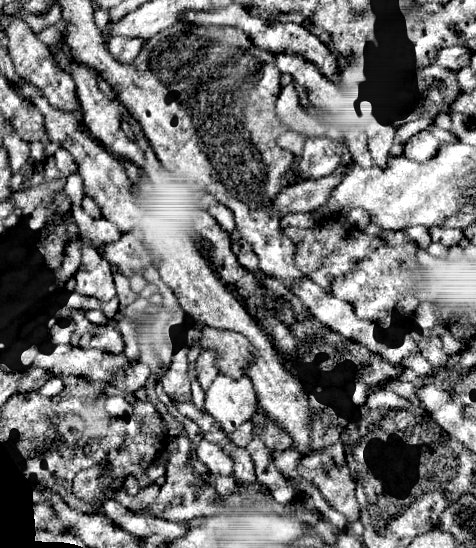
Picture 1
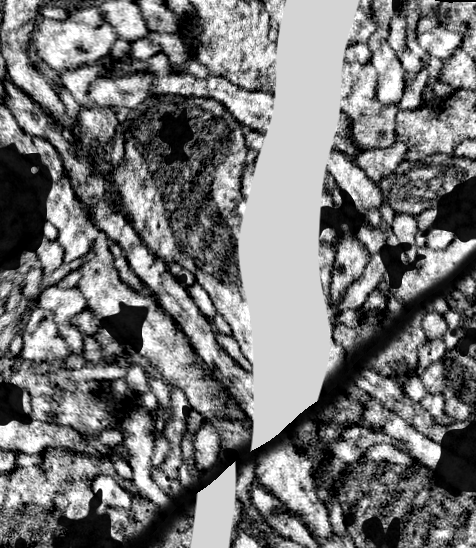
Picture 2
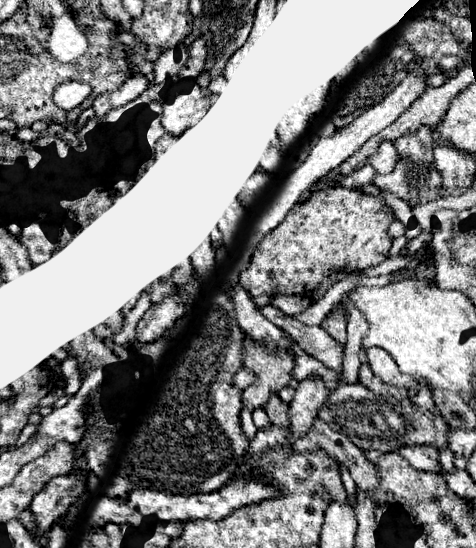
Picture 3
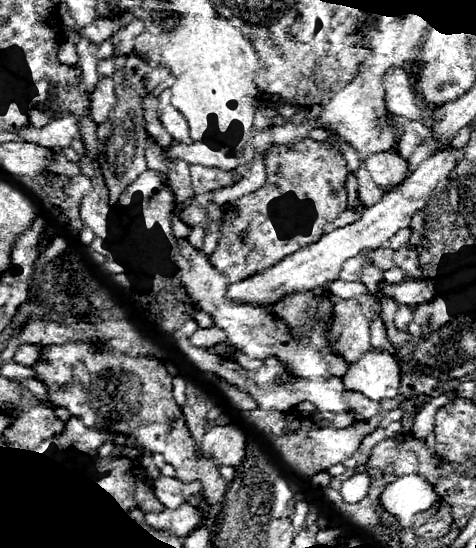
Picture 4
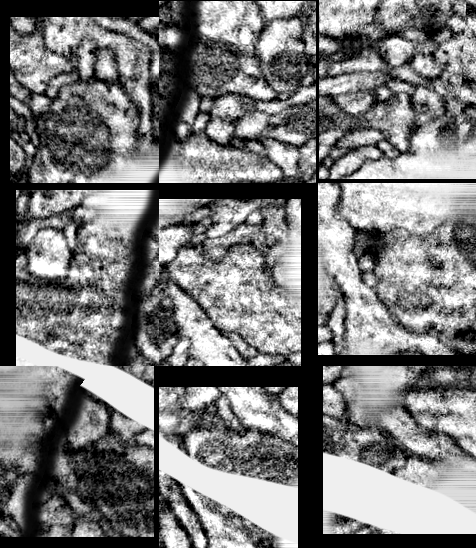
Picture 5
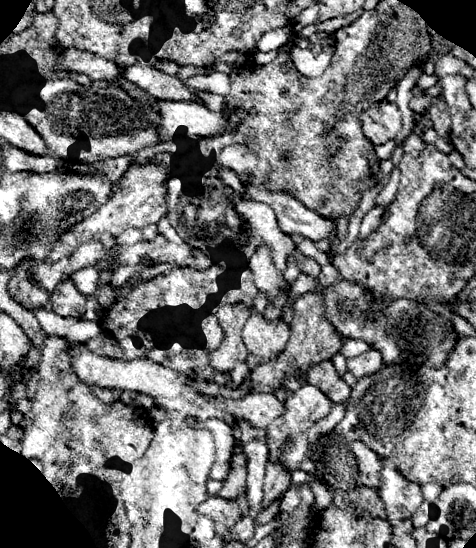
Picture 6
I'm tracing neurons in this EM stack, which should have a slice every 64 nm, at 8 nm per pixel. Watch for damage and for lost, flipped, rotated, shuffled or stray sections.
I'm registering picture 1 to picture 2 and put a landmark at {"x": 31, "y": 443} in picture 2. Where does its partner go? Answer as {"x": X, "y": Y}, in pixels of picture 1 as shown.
{"x": 57, "y": 370}

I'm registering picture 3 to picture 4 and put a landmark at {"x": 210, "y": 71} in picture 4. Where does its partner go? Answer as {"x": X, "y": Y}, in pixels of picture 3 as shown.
{"x": 438, "y": 338}

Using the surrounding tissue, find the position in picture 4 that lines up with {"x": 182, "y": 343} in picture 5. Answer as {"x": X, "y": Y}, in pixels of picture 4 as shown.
{"x": 325, "y": 281}

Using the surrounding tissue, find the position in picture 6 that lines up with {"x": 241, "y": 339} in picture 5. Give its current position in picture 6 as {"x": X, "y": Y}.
{"x": 145, "y": 280}

